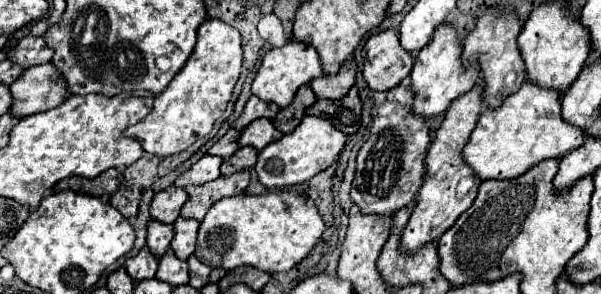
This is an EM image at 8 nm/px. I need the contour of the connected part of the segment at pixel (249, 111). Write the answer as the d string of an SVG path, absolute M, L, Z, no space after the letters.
M251 96L249 102L245 104L243 114L233 122L235 130L243 130L247 124L251 124L257 118L275 118L279 112L279 106L273 102L263 102L257 96Z

